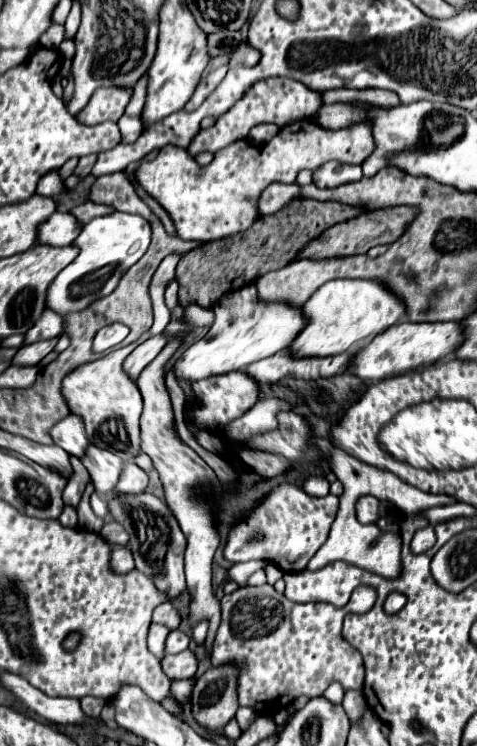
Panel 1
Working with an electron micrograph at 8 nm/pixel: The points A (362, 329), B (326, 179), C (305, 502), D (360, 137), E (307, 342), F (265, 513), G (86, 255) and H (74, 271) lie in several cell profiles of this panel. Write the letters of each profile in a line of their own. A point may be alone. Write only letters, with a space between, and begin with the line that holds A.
A E
B
C F
D
G H

